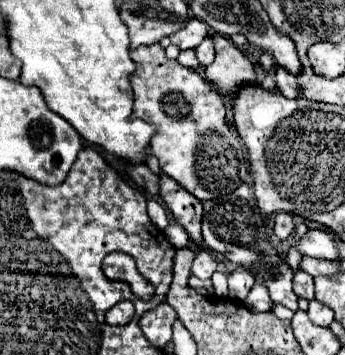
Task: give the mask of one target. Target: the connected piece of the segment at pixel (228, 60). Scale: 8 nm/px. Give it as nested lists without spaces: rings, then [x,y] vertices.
[[[209,34],[215,44],[215,60],[205,68],[207,80],[215,82],[221,90],[233,92],[239,84],[257,82],[253,64],[243,56],[243,52],[227,36]]]

